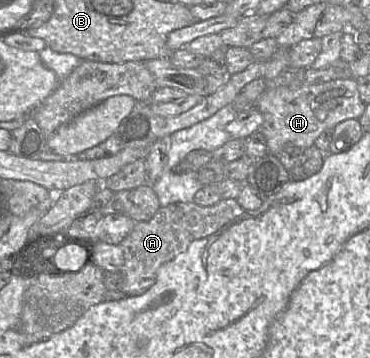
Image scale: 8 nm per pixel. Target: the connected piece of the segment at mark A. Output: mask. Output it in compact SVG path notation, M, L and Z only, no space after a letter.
M221 199L208 207L199 206L194 202L179 202L160 207L148 221L135 223L129 235L119 244L125 259L120 271L124 279L122 292L126 296L145 293L155 283L161 265L185 252L193 241L216 233L243 212L245 210L236 199Z

